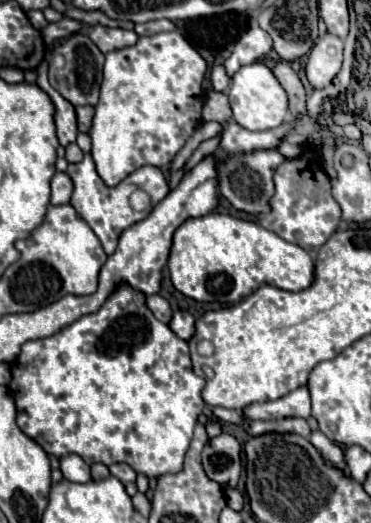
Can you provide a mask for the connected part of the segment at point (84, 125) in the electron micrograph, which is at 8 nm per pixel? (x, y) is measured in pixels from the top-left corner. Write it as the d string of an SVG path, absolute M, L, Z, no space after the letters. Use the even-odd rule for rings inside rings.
M76 107L76 117L78 117L78 131L88 133L92 127L94 109L92 107Z

